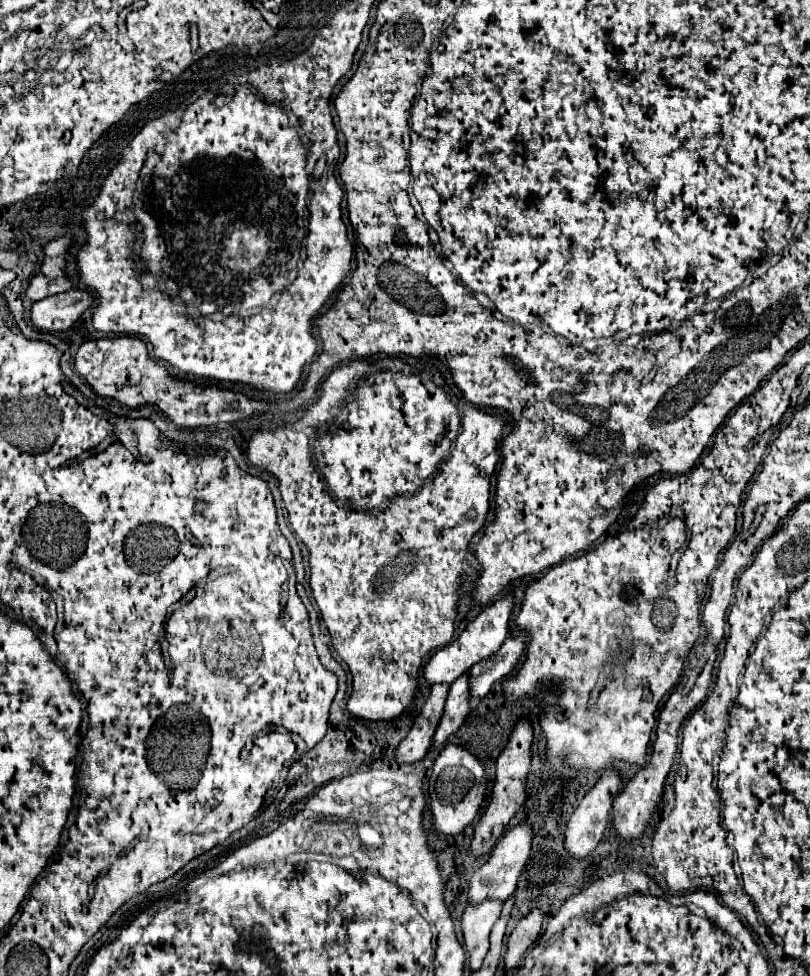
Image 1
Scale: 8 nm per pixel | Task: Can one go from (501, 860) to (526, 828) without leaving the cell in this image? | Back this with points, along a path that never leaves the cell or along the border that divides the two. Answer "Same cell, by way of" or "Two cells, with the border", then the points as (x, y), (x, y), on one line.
Same cell, by way of (511, 845)

